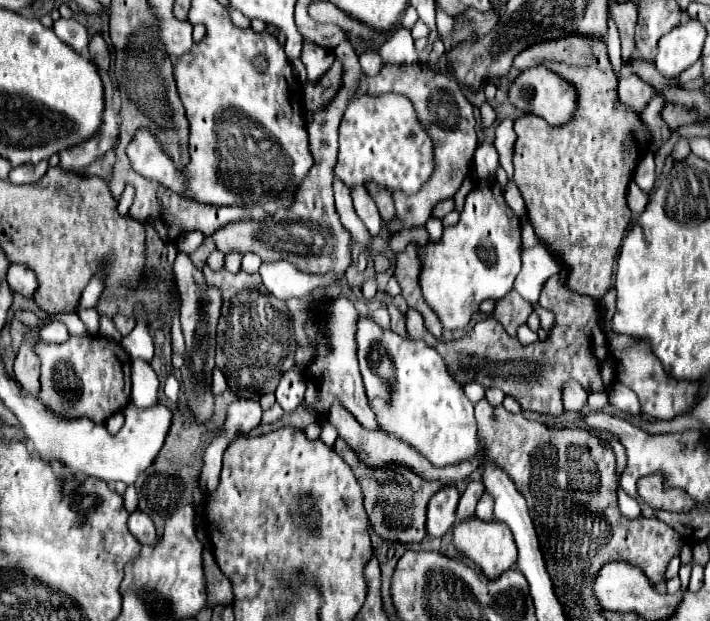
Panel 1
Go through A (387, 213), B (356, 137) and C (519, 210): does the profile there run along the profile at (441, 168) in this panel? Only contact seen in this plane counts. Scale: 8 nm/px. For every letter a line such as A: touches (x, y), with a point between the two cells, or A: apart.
A: touches (395, 210)
B: touches (427, 132)
C: apart

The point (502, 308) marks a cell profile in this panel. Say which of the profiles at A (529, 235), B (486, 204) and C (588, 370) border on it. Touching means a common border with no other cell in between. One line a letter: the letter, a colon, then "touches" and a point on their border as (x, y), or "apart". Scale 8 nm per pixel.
A: apart
B: touches (505, 295)
C: touches (504, 328)

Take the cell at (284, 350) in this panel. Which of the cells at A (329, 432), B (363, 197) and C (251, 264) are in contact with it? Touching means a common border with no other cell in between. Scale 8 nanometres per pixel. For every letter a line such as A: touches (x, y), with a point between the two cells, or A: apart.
A: apart
B: apart
C: touches (248, 273)

